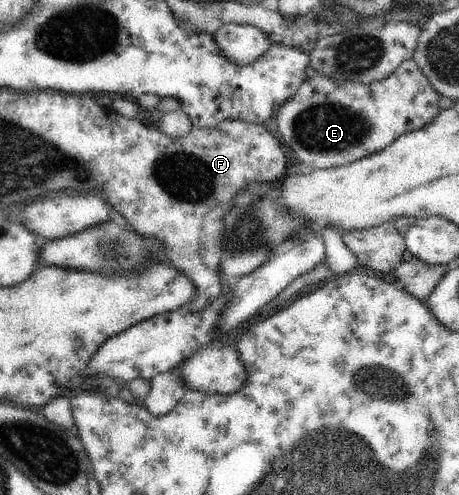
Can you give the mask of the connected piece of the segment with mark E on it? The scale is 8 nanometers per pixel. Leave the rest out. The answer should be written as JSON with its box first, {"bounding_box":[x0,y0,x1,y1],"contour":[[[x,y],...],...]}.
{"bounding_box":[278,59,439,169],"contour":[[[413,59],[402,62],[393,74],[371,84],[350,80],[338,83],[325,73],[315,72],[278,108],[278,130],[281,138],[293,150],[297,165],[305,164],[312,169],[344,167],[381,152],[405,132],[413,132],[427,126],[439,112],[439,98],[439,92]]]}

